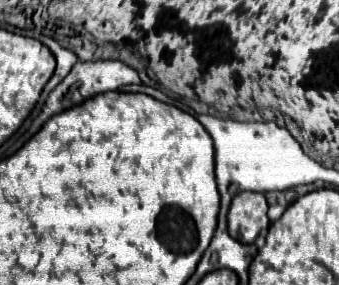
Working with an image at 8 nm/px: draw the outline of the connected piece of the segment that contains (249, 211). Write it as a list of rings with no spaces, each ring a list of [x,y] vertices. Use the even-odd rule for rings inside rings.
[[[239,192],[229,208],[229,234],[243,244],[255,242],[259,232],[269,226],[269,204],[261,192]]]

